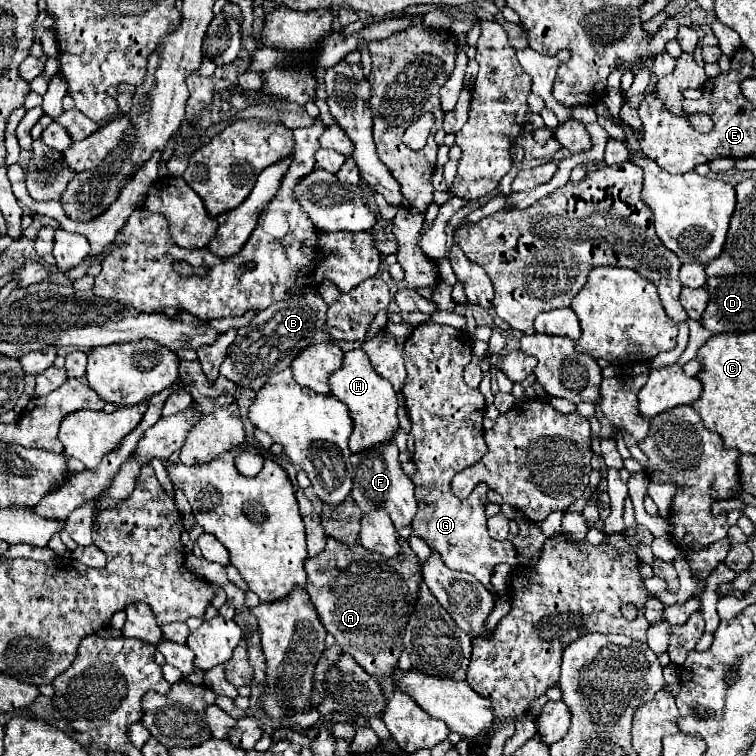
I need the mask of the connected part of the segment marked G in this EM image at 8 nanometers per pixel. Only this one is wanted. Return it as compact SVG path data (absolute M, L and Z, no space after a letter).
M426 322L416 326L404 342L404 362L408 376L402 394L412 420L412 462L416 466L412 482L416 486L414 494L420 504L412 522L412 534L436 550L448 568L472 574L480 584L494 592L490 584L494 566L500 562L516 562L516 548L488 536L482 502L488 492L486 486L476 486L464 500L456 498L450 490L450 482L456 472L474 466L482 456L488 454L482 428L486 412L484 396L480 390L468 388L462 378L462 370L466 364L470 364L470 360L472 340L468 332L456 330L452 326Z

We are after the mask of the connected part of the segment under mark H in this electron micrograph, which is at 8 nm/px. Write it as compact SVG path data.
M350 350L344 354L342 368L330 376L330 388L334 396L348 406L354 420L354 432L350 436L350 450L354 454L394 438L394 432L398 430L396 392L392 390L392 384L388 384L388 380L374 372L368 362L368 356L362 350Z

